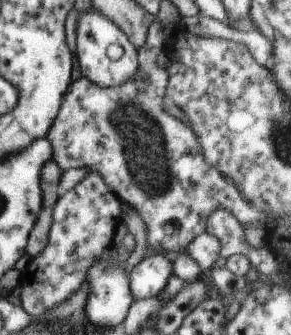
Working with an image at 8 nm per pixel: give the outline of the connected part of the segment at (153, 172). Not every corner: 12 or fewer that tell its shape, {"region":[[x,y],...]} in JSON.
{"region":[[153,20],[129,82],[76,75],[49,128],[63,173],[99,172],[154,252],[216,210],[260,218],[163,110]]}

